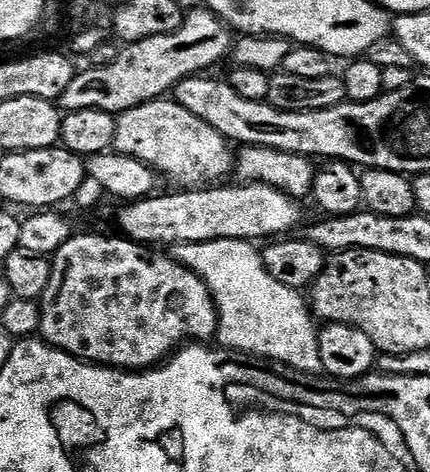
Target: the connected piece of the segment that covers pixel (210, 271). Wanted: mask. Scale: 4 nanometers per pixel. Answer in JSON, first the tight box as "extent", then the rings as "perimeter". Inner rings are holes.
{"extent":[177,241,324,375],"perimeter":[[[206,241],[180,245],[177,259],[210,285],[220,311],[219,337],[226,348],[280,361],[303,375],[324,372],[319,354],[319,329],[311,326],[313,313],[304,294],[285,287],[285,283],[277,283],[269,275],[262,252],[252,242]]]}

